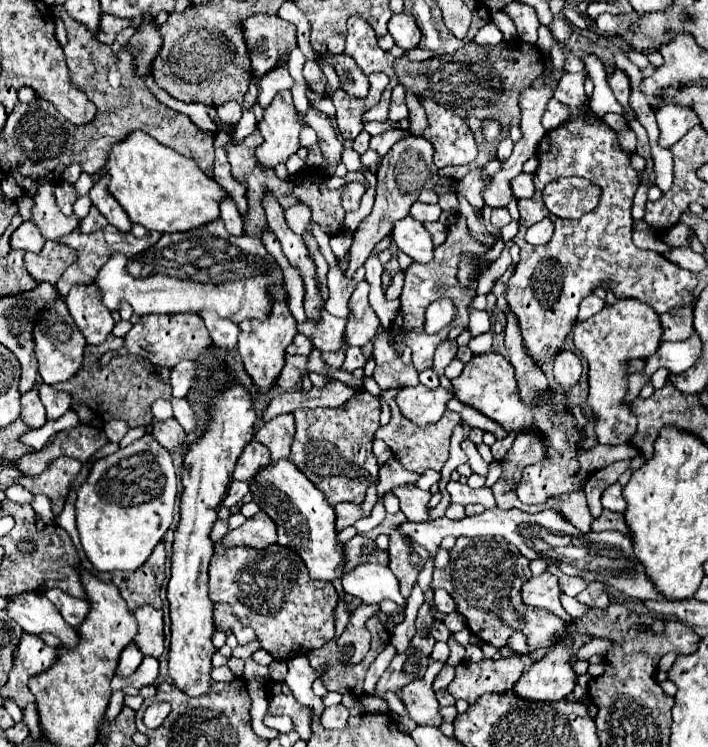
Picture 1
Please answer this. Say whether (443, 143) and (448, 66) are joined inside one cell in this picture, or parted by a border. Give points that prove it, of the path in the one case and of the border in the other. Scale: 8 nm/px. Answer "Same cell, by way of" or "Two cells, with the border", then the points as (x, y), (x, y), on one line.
Two cells, with the border (419, 96), (429, 96), (436, 103), (456, 113), (472, 130), (472, 135), (477, 141)

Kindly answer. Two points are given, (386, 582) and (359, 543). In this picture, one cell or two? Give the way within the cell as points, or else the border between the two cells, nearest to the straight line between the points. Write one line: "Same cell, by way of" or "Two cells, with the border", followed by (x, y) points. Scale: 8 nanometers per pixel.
Two cells, with the border (345, 572), (351, 571), (352, 569), (354, 569), (354, 567), (357, 567), (361, 564), (379, 563), (382, 565), (388, 565)

